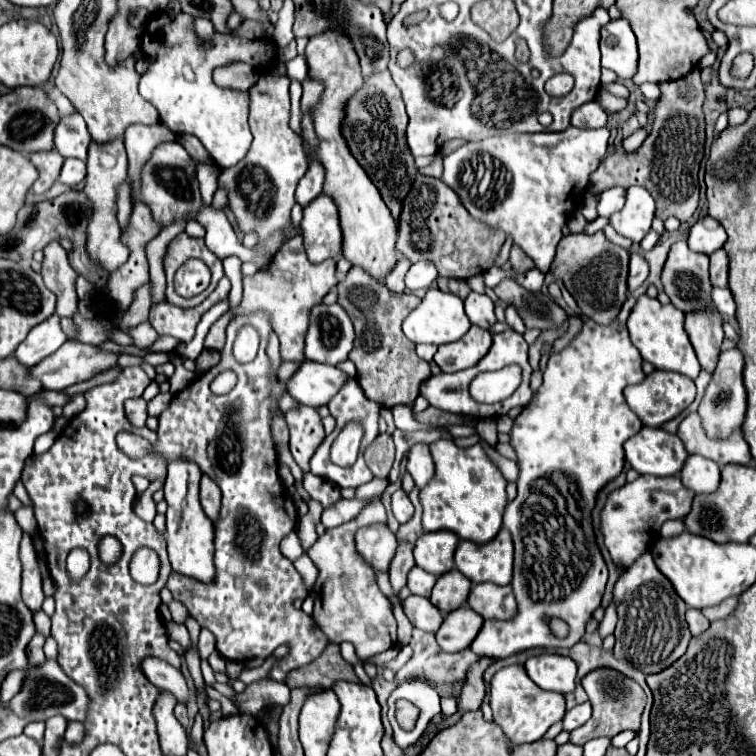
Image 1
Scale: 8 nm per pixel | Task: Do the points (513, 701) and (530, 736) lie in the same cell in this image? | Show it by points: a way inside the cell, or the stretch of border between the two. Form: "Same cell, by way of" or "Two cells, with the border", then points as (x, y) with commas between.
Same cell, by way of (532, 730)

